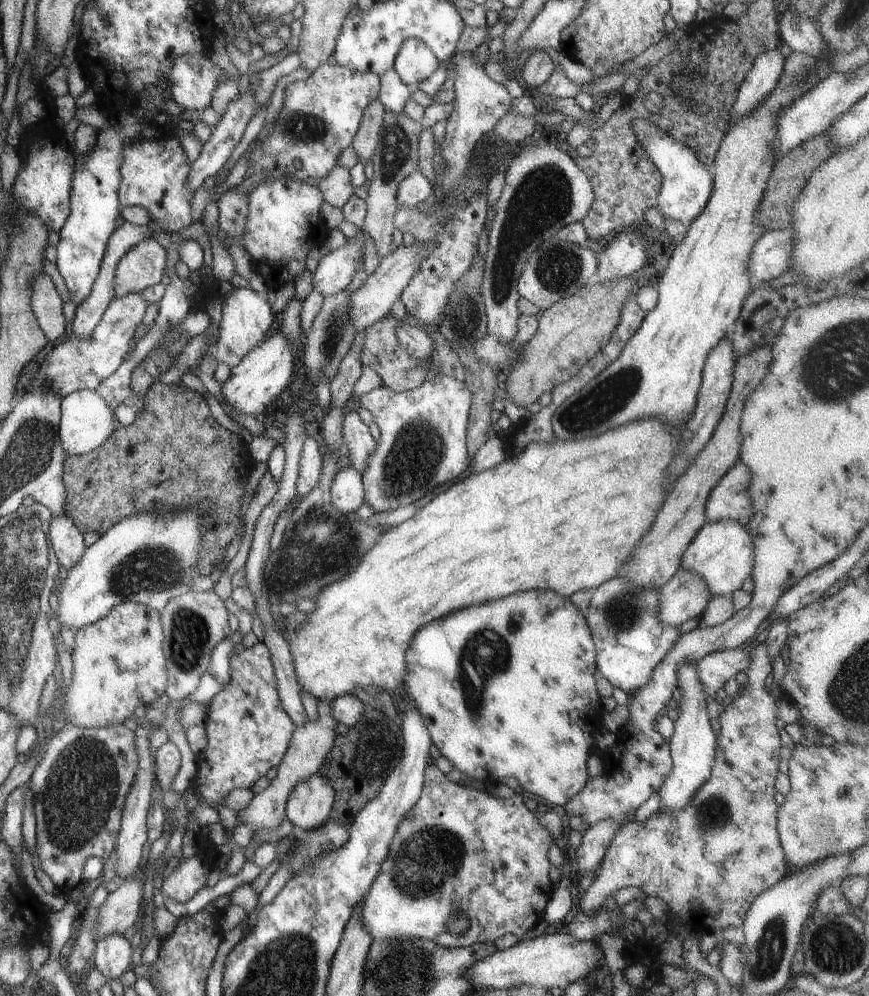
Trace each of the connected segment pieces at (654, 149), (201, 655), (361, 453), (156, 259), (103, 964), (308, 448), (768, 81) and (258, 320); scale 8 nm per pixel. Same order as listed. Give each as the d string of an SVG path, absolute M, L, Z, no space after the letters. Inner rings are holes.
M634 119L631 127L647 152L648 158L663 176L663 185L658 193L656 208L662 216L674 218L689 226L697 216L702 214L713 191L713 179L708 168L691 148L668 136L648 119Z
M214 589L188 591L172 597L162 609L163 651L168 669L168 684L165 694L172 701L182 701L198 688L202 675L210 670L214 647L230 636L230 614L224 601Z
M350 406L343 420L343 441L348 446L349 457L352 467L362 472L366 468L368 457L374 452L376 441L370 433L356 406Z
M154 237L134 245L117 264L114 297L140 293L145 287L159 283L166 261L167 250Z
M112 933L103 936L95 946L94 960L97 968L108 980L120 978L130 966L133 946L129 935Z
M308 437L302 444L300 462L298 469L298 480L296 480L297 495L303 497L316 485L322 470L323 452L314 438Z
M778 48L760 53L752 68L745 74L734 101L729 124L749 115L778 84L785 58Z
M240 287L234 291L228 300L223 300L223 315L220 324L220 334L215 347L215 359L217 364L227 364L234 368L250 349L259 345L270 332L270 326L275 326L277 320L268 301L262 300L256 291L249 287Z

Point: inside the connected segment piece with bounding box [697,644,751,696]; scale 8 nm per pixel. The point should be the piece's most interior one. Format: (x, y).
(716, 668)

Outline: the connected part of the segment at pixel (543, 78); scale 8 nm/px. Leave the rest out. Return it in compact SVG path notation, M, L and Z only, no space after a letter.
M545 49L527 54L524 66L520 68L521 83L530 89L542 86L554 72L556 62Z

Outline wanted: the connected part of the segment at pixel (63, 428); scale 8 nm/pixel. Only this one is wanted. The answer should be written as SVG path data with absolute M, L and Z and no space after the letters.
M80 389L61 400L60 440L66 456L79 455L98 448L116 429L114 409L103 396L90 389Z

